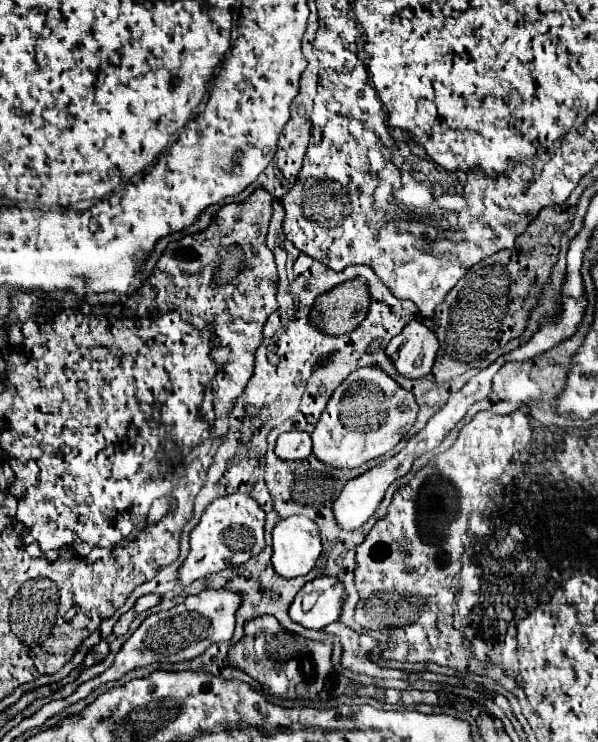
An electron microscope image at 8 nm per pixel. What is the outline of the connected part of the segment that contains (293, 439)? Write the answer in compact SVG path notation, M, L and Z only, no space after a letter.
M283 432L277 438L275 454L281 460L303 460L311 454L311 436L307 432Z

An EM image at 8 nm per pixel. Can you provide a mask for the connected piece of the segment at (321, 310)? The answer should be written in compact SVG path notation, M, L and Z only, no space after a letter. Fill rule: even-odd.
M355 278L321 294L309 314L309 324L327 336L353 332L369 310L369 290L363 278Z

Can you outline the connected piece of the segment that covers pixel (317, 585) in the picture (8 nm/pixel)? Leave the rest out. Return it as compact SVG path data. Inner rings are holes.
M331 576L315 578L313 582L307 582L301 588L301 592L295 596L293 604L289 606L289 618L293 622L305 626L305 628L321 630L327 624L337 622L343 598L345 598L345 590L337 578L331 578ZM309 592L319 592L319 598L309 612L303 612L301 610L301 598Z

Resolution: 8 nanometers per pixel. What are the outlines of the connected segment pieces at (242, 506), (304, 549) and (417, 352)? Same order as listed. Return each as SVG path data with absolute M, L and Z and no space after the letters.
M237 492L237 494L229 494L213 500L203 512L199 524L189 534L191 550L183 566L179 568L179 582L183 586L189 586L199 578L217 574L231 566L239 566L247 562L253 554L259 554L265 546L263 524L265 524L265 512L247 494Z
M305 516L283 518L273 528L271 564L281 578L307 574L321 554L319 528Z
M413 320L397 334L389 344L385 354L391 358L397 372L409 380L425 378L435 362L439 348L437 336L421 322Z

